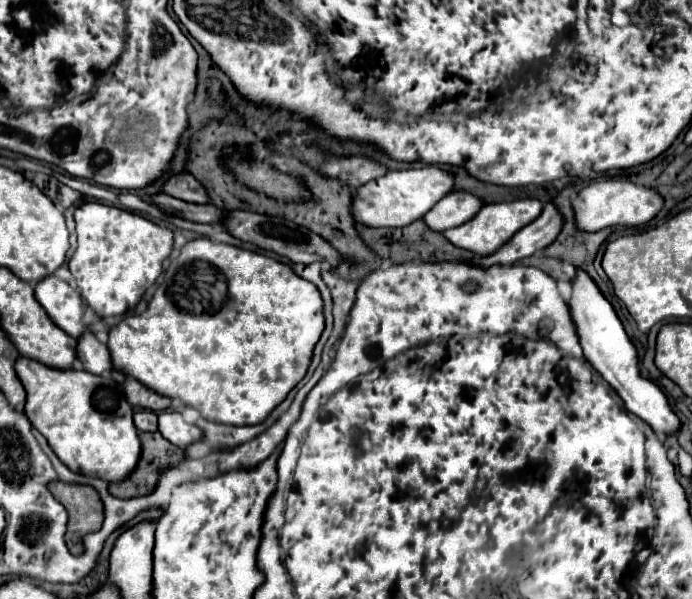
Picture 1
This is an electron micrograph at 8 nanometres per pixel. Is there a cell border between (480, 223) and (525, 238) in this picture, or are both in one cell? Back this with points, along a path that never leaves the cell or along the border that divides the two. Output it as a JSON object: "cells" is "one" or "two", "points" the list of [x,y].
{"cells":"two","points":[[474,257],[489,256],[489,254],[499,250],[521,228],[524,228],[541,215],[544,203]]}

